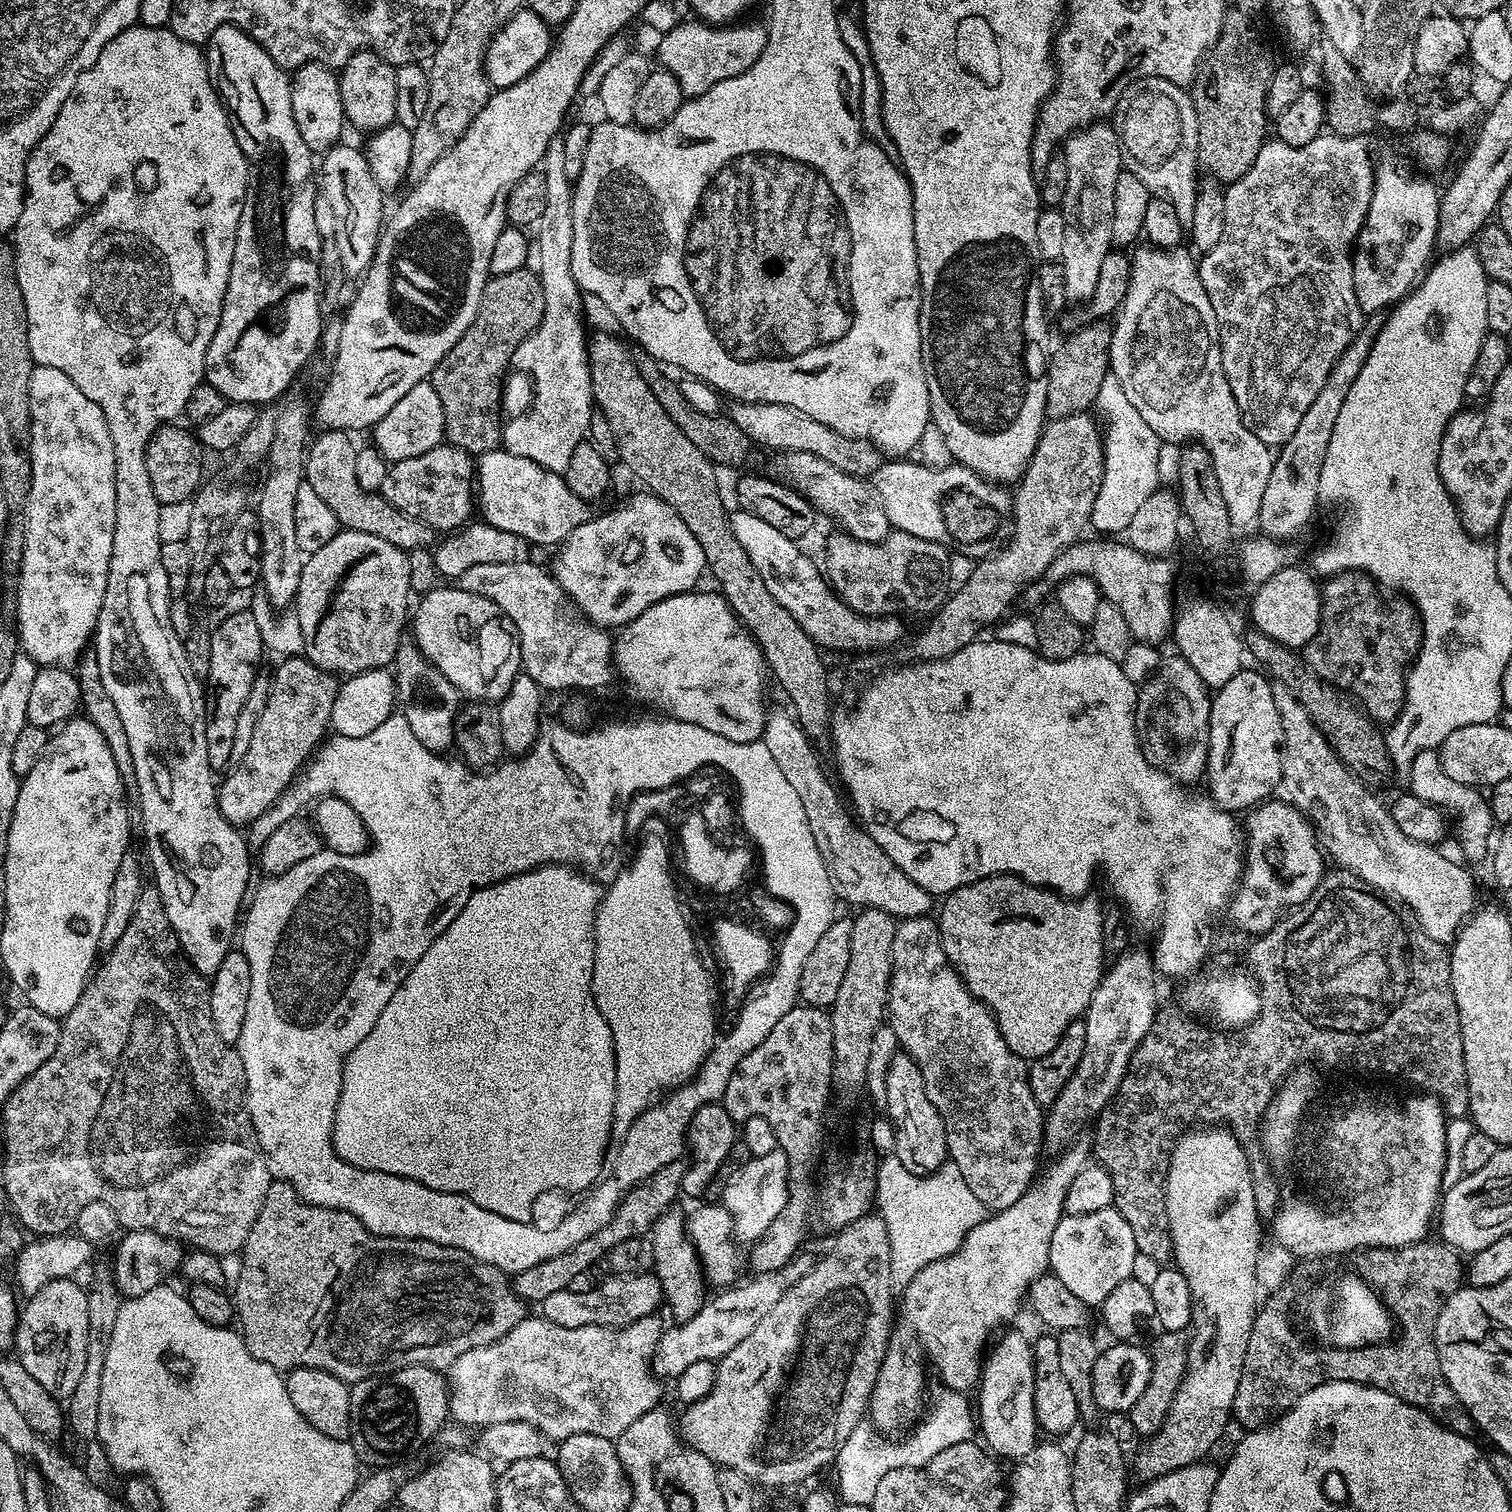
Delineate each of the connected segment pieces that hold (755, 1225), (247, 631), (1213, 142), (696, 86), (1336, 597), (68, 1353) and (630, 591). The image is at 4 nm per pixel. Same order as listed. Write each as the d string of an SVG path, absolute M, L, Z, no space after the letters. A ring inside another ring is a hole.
M782 1149L770 1150L770 1154L745 1159L745 1164L733 1174L724 1188L722 1203L732 1219L734 1235L741 1245L751 1246L770 1230L774 1218L788 1201L788 1159Z
M249 610L232 612L220 625L212 628L210 642L210 670L206 684L210 691L206 696L206 758L214 770L227 769L232 764L234 733L238 714L249 697L251 684L257 678L260 655L265 655L264 642L259 634L258 623Z
M1229 11L1224 18L1222 34L1218 42L1204 57L1196 79L1190 85L1192 105L1198 118L1198 142L1196 144L1196 159L1199 167L1208 171L1209 177L1215 178L1221 185L1227 186L1233 180L1242 178L1246 170L1258 158L1258 150L1266 142L1264 131L1269 131L1270 117L1264 108L1266 106L1266 90L1270 86L1270 78L1274 67L1274 59L1268 53L1266 45L1260 41L1258 33L1252 29L1248 16L1244 12Z
M733 22L727 26L692 23L679 24L674 26L674 30L663 33L659 37L660 45L656 48L659 67L677 79L685 97L706 94L710 86L718 86L718 82L726 82L726 78L734 78L750 70L750 66L762 58L762 50L766 50L768 29L763 23Z
M1340 572L1337 576L1327 577L1326 583L1322 588L1322 603L1320 605L1320 629L1318 634L1314 634L1314 638L1302 649L1302 659L1325 684L1333 689L1341 688L1341 693L1347 694L1349 697L1355 698L1360 707L1368 713L1368 716L1380 726L1387 726L1399 716L1402 706L1404 705L1404 677L1412 663L1416 659L1420 650L1420 641L1422 639L1422 621L1418 615L1417 609L1411 603L1392 604L1387 608L1380 601L1381 593L1378 591L1377 585L1371 576L1366 576L1362 572Z
M69 1278L42 1286L38 1294L27 1297L28 1305L19 1309L16 1321L15 1355L30 1370L30 1378L57 1398L74 1394L86 1363L88 1293L76 1282Z
M651 494L643 495L632 496L625 504L585 520L578 530L580 540L569 538L559 545L557 551L560 552L554 567L557 583L581 616L605 630L619 630L638 618L638 614L650 610L650 606L680 592L693 591L699 585L696 583L700 575L706 572L702 546L698 546L698 538L690 534L690 526L686 526L683 518L666 502Z

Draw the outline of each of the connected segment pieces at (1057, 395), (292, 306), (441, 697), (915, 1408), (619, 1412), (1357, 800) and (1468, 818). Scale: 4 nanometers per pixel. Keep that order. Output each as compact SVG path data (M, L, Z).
M1088 322L1072 332L1060 345L1053 347L1048 362L1046 413L1051 419L1066 418L1088 412L1102 390L1102 382L1110 374L1110 340L1112 328L1104 322Z
M223 24L214 30L208 40L206 55L212 83L216 85L216 91L228 110L234 138L238 138L238 146L242 146L242 154L248 163L248 189L238 222L234 258L230 262L230 278L218 330L214 330L214 338L206 350L204 380L214 386L225 401L263 406L271 400L279 401L289 391L287 388L291 386L292 379L299 374L312 351L317 351L320 343L322 241L314 222L314 202L318 195L318 184L314 179L314 154L306 142L302 142L298 122L294 122L289 73L276 65L262 45L254 42L254 38L250 38L250 34L238 26Z
M402 642L396 651L394 661L394 679L402 715L414 730L414 738L431 752L447 753L453 747L452 719L462 707L461 693L439 670L422 654L414 642Z
M1073 1143L1063 1149L1057 1155L1060 1157L1045 1172L1043 1169L1038 1183L1029 1187L1028 1193L1018 1198L1014 1206L988 1215L982 1223L974 1226L974 1230L970 1230L970 1234L966 1234L962 1246L954 1250L954 1254L938 1258L938 1262L930 1262L930 1266L914 1274L912 1281L903 1285L904 1297L901 1300L899 1297L898 1300L898 1319L888 1342L888 1351L884 1353L872 1399L868 1402L873 1428L884 1434L896 1432L903 1424L911 1425L925 1411L924 1352L940 1371L940 1376L944 1379L943 1387L968 1394L971 1393L971 1388L973 1391L979 1385L982 1357L985 1355L986 1345L993 1339L992 1331L1000 1327L1003 1329L1007 1320L1012 1320L1019 1314L1020 1304L1022 1308L1028 1295L1028 1287L1049 1271L1050 1240L1059 1220L1066 1215L1066 1190L1070 1182L1074 1182L1074 1174L1078 1174L1078 1170L1082 1170L1090 1160L1089 1145L1080 1143Z
M539 1314L529 1315L506 1335L486 1346L466 1350L462 1358L453 1362L446 1376L450 1385L448 1407L451 1419L479 1426L526 1422L553 1442L583 1432L598 1434L614 1442L636 1419L642 1418L642 1414L661 1403L661 1381L650 1371L652 1355L656 1353L665 1329L658 1317L653 1314L633 1324L624 1324L621 1328L607 1328L597 1324L571 1328L558 1326Z
M1273 683L1272 693L1274 694L1274 706L1278 706L1278 718L1282 722L1282 747L1280 757L1282 758L1282 774L1280 775L1280 783L1282 785L1283 795L1286 797L1287 803L1293 804L1296 809L1301 812L1308 823L1312 825L1312 831L1316 833L1316 842L1320 845L1323 855L1329 861L1332 860L1337 865L1337 869L1343 870L1356 877L1361 885L1367 886L1371 891L1379 894L1381 897L1387 898L1389 901L1397 902L1401 900L1410 911L1416 915L1415 923L1426 933L1430 938L1434 938L1434 942L1445 946L1451 945L1456 939L1457 932L1460 931L1465 920L1472 915L1474 911L1474 903L1472 904L1472 876L1464 868L1459 868L1452 860L1447 860L1439 851L1439 847L1431 844L1423 844L1422 842L1414 842L1406 834L1402 834L1402 830L1394 822L1391 811L1387 807L1383 808L1380 805L1380 800L1363 784L1361 777L1352 769L1346 767L1338 757L1336 752L1329 746L1328 739L1322 734L1322 730L1318 730L1318 726L1314 726L1314 722L1310 718L1310 714L1306 714L1306 706L1302 706L1302 702L1298 702L1298 698L1294 698L1294 694L1284 684Z
M1422 750L1412 762L1412 768L1406 774L1411 795L1422 798L1428 804L1439 808L1441 812L1456 819L1456 836L1460 839L1460 852L1468 860L1480 860L1489 855L1490 841L1493 839L1494 817L1492 805L1487 799L1480 797L1479 787L1463 785L1446 774L1440 764L1440 753L1436 750Z

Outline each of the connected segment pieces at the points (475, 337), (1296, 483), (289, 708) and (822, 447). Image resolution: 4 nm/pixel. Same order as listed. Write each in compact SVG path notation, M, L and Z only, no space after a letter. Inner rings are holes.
M531 267L492 276L486 282L474 322L466 326L466 334L454 342L430 377L442 401L447 443L469 454L492 452L501 443L500 391L504 388L504 371L513 363L521 342L540 324L543 313L543 288Z
M1376 318L1363 325L1360 331L1346 346L1346 350L1334 362L1334 370L1330 370L1330 376L1318 390L1318 398L1302 414L1302 422L1294 429L1294 434L1286 443L1279 445L1272 461L1270 470L1270 482L1266 482L1266 490L1262 494L1262 506L1260 513L1256 515L1255 523L1265 537L1277 542L1291 541L1291 536L1296 536L1303 530L1308 519L1312 516L1316 504L1321 503L1318 490L1318 478L1322 478L1322 462L1326 462L1326 450L1330 446L1330 434L1334 434L1334 422L1342 411L1342 402L1346 402L1346 394L1350 394L1350 386L1354 386L1354 378L1366 366L1366 358L1372 349L1372 341L1375 340L1380 330L1381 321Z
M303 655L289 656L279 663L276 673L271 673L269 696L247 753L218 784L222 814L237 826L252 824L259 816L266 815L275 806L276 799L293 787L298 773L309 763L332 722L337 677L323 672Z
M729 403L726 414L752 440L753 445L772 448L773 453L778 452L809 452L818 454L818 458L826 458L838 470L848 472L852 476L871 477L873 472L882 466L882 453L874 444L866 440L854 440L850 436L843 436L830 426L810 418L810 414L802 414L802 410L794 410L790 406L781 404L742 404Z

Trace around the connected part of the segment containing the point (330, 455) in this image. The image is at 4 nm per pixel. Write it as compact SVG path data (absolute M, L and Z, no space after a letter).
M324 430L319 434L321 436L317 440L315 437L309 443L308 455L304 457L304 479L310 486L314 486L318 498L322 498L322 502L326 502L326 506L330 506L330 510L334 510L334 514L341 526L349 532L374 534L378 538L398 546L403 552L409 553L415 548L427 549L433 543L433 529L429 525L423 524L421 520L415 520L410 514L406 514L403 507L396 506L396 508L392 508L391 502L386 497L380 496L382 494L379 491L368 491L359 485L358 475L355 473L358 448L357 445L352 445L352 440L348 437L351 435L344 430Z

